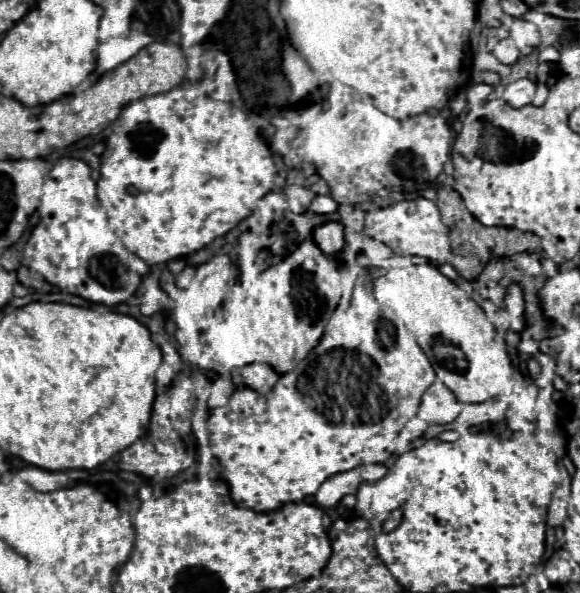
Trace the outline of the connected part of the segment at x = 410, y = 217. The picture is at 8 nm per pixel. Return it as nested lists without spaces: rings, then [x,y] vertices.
[[[418,197],[412,201],[398,201],[390,203],[388,207],[372,207],[366,213],[366,227],[364,227],[364,237],[375,239],[388,245],[393,253],[398,257],[391,257],[386,263],[392,263],[399,269],[399,257],[420,256],[430,259],[432,265],[442,265],[448,261],[448,255],[452,251],[450,241],[446,239],[448,227],[444,225],[438,205],[432,199]]]

